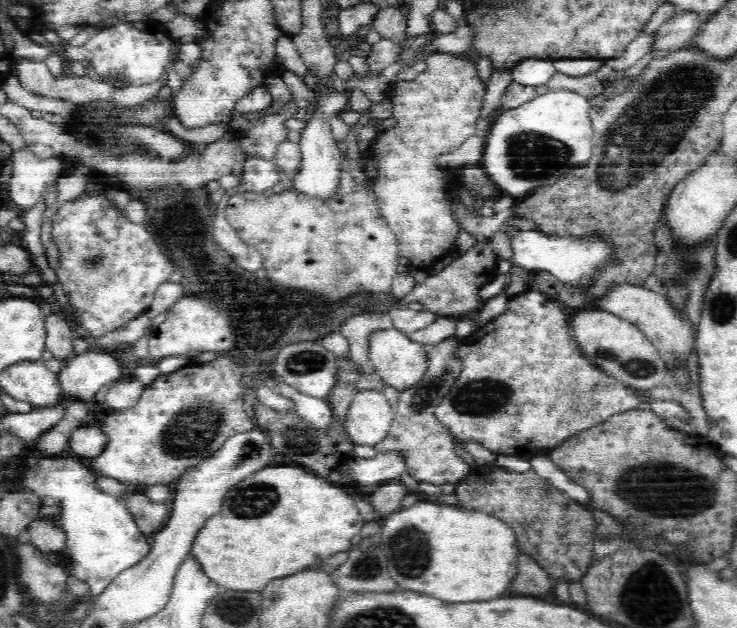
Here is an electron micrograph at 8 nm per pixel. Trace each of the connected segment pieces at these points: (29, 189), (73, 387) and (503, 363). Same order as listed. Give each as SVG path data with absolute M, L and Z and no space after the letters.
M28 144L19 151L12 151L9 159L12 161L9 196L18 212L28 211L40 200L46 184L60 178L59 168L37 157Z
M104 350L78 351L57 374L62 398L90 404L101 387L119 381L122 368Z
M534 289L527 290L521 295L510 297L504 304L504 312L502 314L496 316L496 318L490 318L490 322L480 324L469 337L460 339L458 348L456 348L456 355L460 357L460 363L463 366L462 373L459 373L448 395L438 404L434 415L438 417L438 420L442 421L448 432L453 435L456 441L460 441L462 445L473 440L473 442L480 442L483 448L498 455L504 453L508 454L508 456L524 456L524 458L531 459L534 456L542 455L542 452L544 454L547 452L548 454L554 447L558 447L558 444L562 444L567 438L574 436L576 433L591 428L592 425L600 424L603 420L615 414L638 409L638 404L640 404L638 392L626 387L616 378L598 369L579 350L579 346L571 335L571 327L568 327L568 323L566 323L566 314L560 308L560 303L550 302L546 298L546 294Z

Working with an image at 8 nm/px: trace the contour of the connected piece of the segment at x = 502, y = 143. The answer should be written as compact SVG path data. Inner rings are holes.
M554 89L516 108L502 109L502 114L492 124L492 130L489 130L488 138L484 138L486 146L484 146L484 156L481 156L480 164L484 164L484 171L497 186L500 186L500 190L506 190L508 195L514 194L515 199L519 199L520 194L524 192L530 194L535 188L554 184L569 175L570 170L582 167L582 164L590 160L593 147L590 109L588 98L572 89Z

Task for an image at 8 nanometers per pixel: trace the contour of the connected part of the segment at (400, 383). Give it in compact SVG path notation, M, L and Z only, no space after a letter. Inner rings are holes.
M394 327L377 330L369 336L368 355L370 355L370 362L374 365L376 373L387 386L400 391L411 388L424 378L428 369L428 349L429 347L422 343L415 343L408 334Z

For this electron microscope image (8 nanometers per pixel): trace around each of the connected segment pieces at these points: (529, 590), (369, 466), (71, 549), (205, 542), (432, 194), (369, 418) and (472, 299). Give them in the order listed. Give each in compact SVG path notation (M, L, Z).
M520 554L518 560L522 564L522 576L518 576L518 584L514 584L514 592L510 594L524 594L524 596L550 596L553 592L553 580L542 569L538 561L530 555Z
M396 451L378 453L373 458L354 457L347 464L353 485L364 491L365 496L387 481L398 479L406 470L404 455Z
M36 455L38 462L36 468L30 468L23 462L20 465L20 478L22 491L30 491L40 497L42 506L60 507L60 520L58 521L66 533L66 553L68 553L69 574L83 580L89 586L88 595L92 598L98 596L115 579L120 572L138 564L151 549L146 535L138 528L130 513L127 512L122 497L109 495L100 491L94 484L96 473L83 466L81 458L70 456L42 456Z
M302 466L261 468L234 484L230 496L225 496L225 500L226 504L222 504L220 512L206 520L197 532L191 548L191 554L200 561L202 571L222 590L261 592L270 580L302 572L337 552L349 551L356 545L365 523L344 488L302 470Z
M431 53L425 56L427 68L410 81L398 81L390 90L388 100L392 104L392 117L397 124L374 139L375 151L371 157L378 156L378 176L374 181L374 195L383 220L392 229L398 241L400 256L406 256L412 264L412 269L421 270L434 263L455 249L456 238L462 231L454 216L446 196L452 188L448 187L449 170L438 165L436 157L440 154L453 152L469 136L478 133L476 122L480 118L486 83L478 75L476 64L469 60L458 58L450 53Z
M359 391L345 416L347 439L355 445L374 447L386 439L394 421L394 407L390 406L382 392Z
M478 239L477 243L462 256L458 256L436 274L429 274L424 282L417 284L412 292L401 300L398 307L406 307L410 303L420 303L428 311L435 312L440 317L450 316L452 318L457 318L474 308L480 309L485 306L485 301L480 299L478 292L497 275L496 265L499 260L490 242L484 243Z

